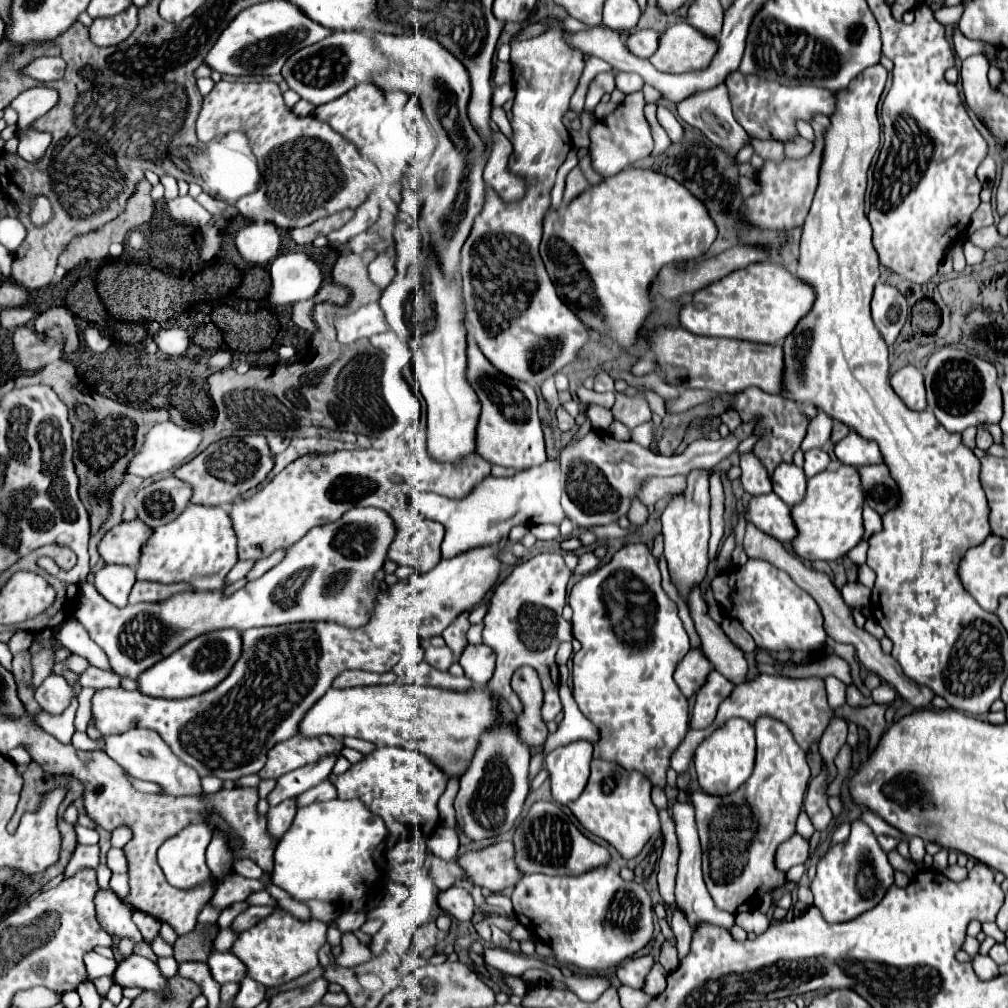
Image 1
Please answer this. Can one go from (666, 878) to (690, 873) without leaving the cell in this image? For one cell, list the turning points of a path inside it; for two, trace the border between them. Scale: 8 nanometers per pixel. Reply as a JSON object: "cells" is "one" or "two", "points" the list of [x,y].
{"cells":"two","points":[[670,809],[670,813],[673,815],[673,818],[675,819],[675,832],[677,833],[680,848],[678,874],[676,877],[675,887],[675,904]]}

